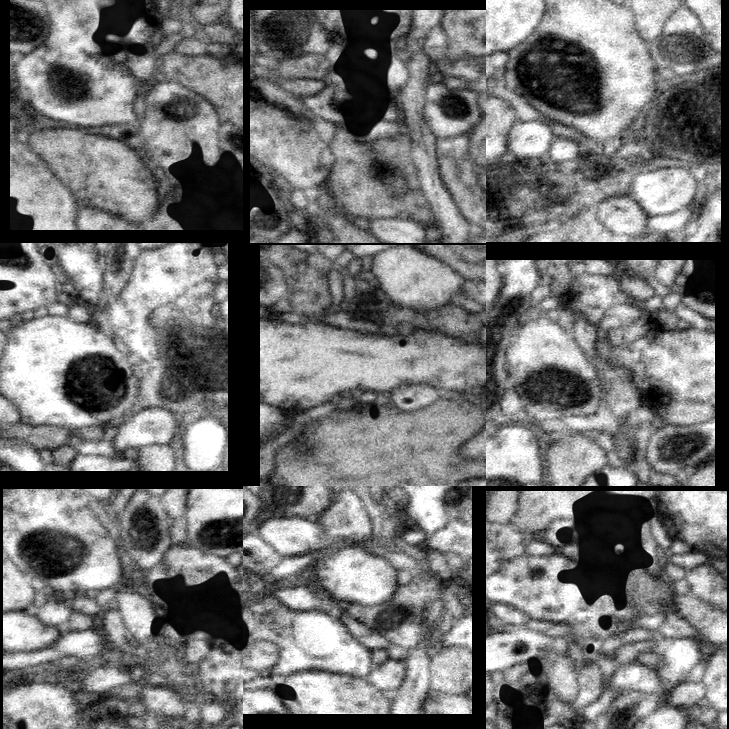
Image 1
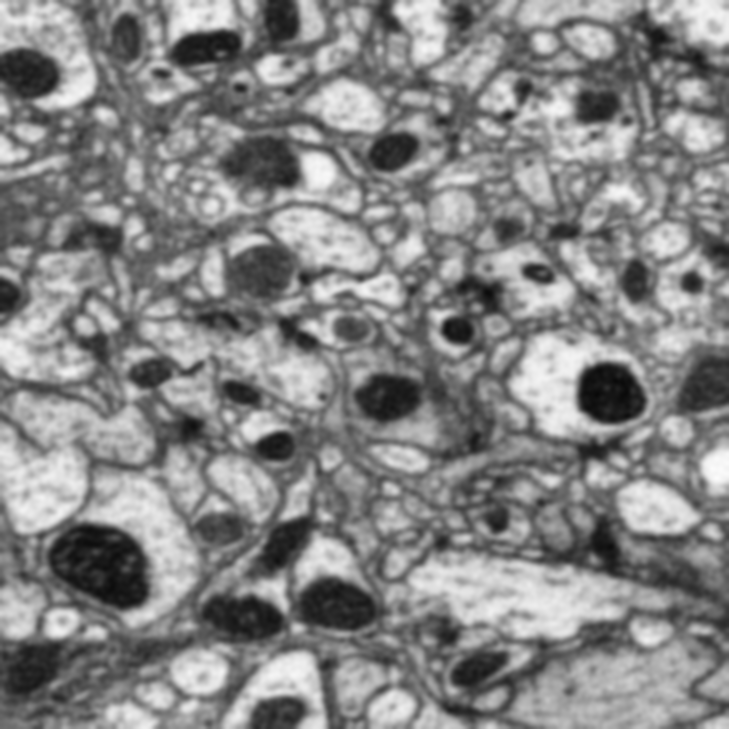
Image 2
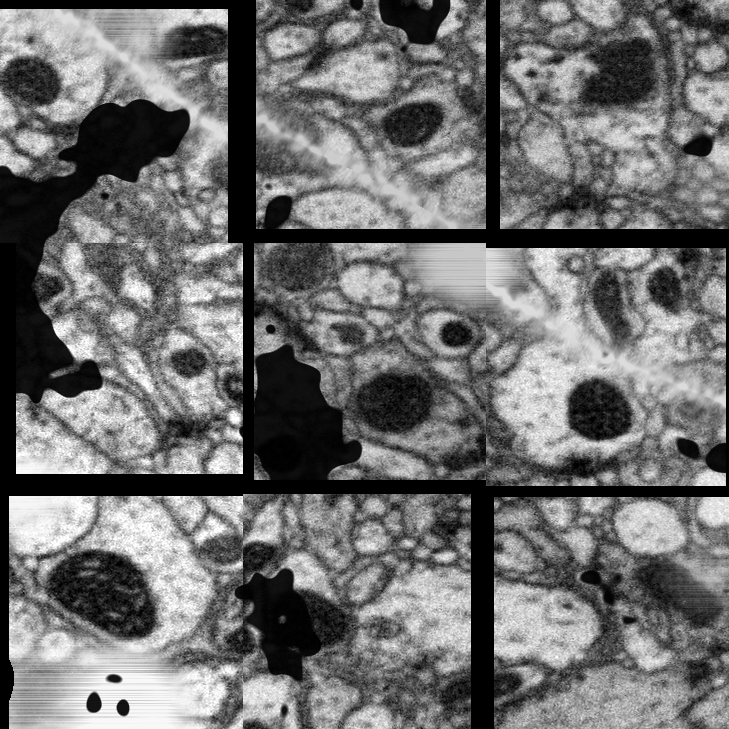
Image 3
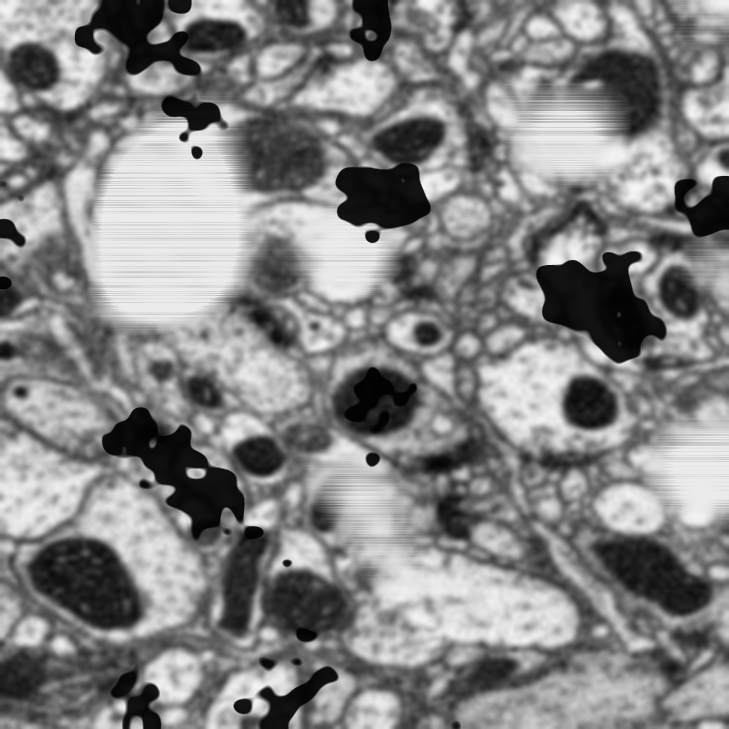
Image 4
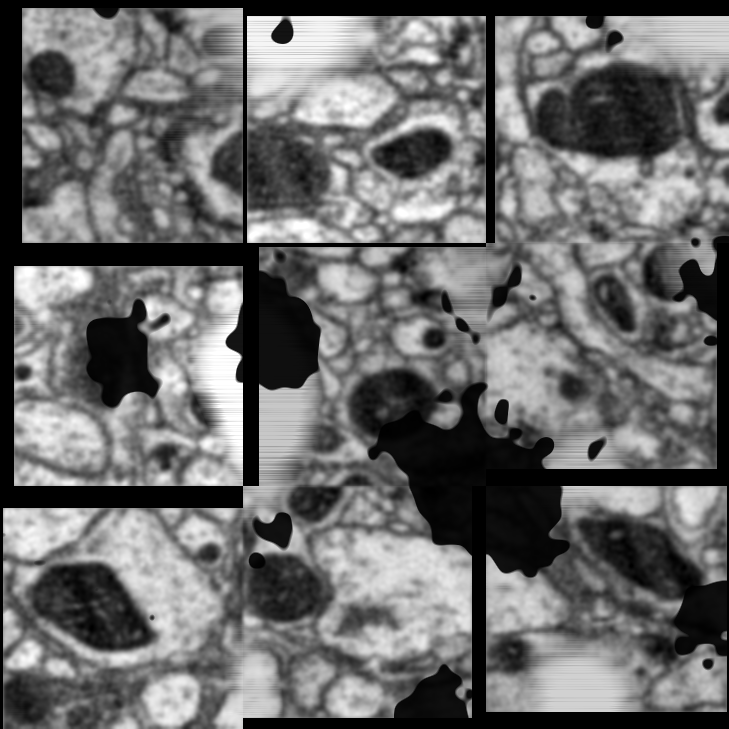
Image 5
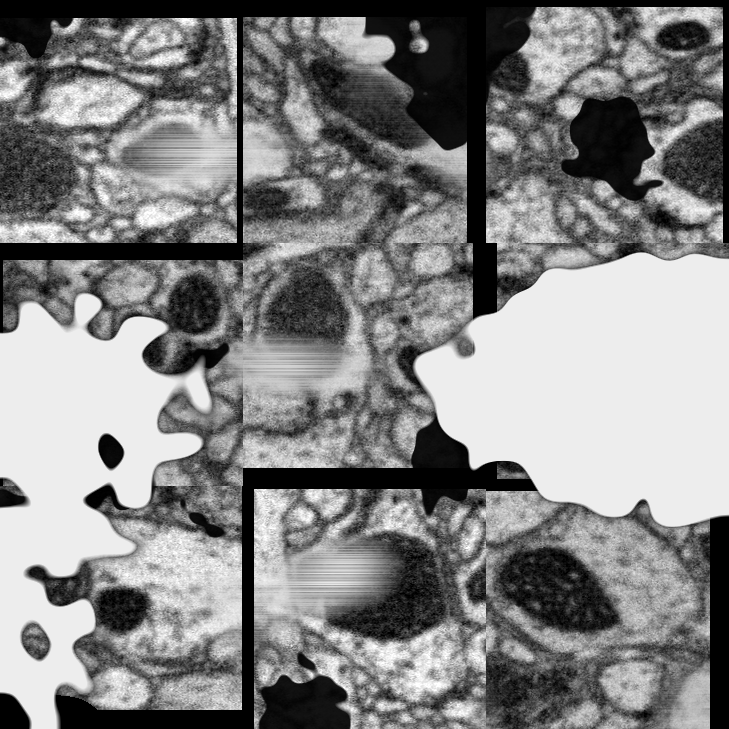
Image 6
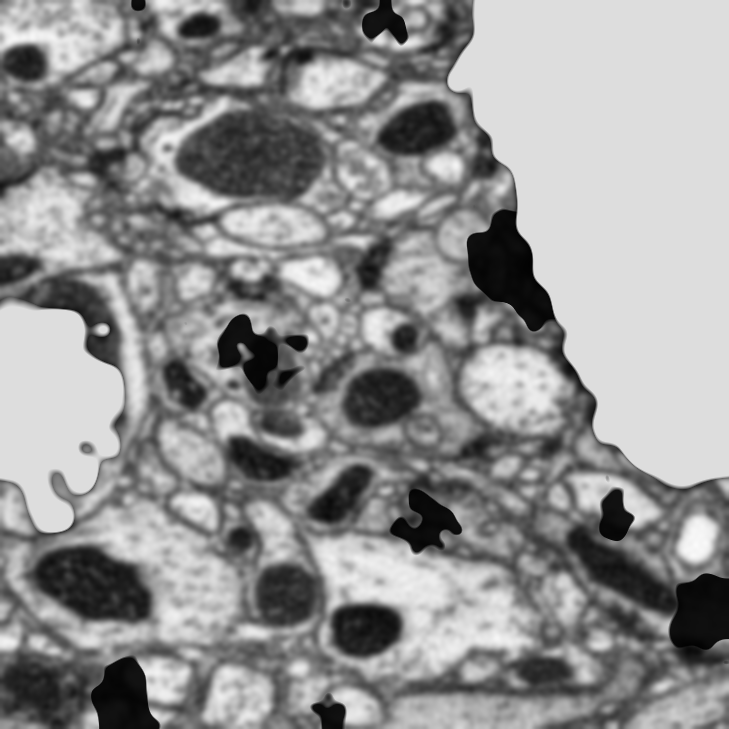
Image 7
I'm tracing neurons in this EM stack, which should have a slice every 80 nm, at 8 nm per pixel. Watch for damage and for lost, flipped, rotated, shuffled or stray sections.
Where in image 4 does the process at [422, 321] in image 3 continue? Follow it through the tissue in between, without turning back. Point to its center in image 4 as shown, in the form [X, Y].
[420, 333]

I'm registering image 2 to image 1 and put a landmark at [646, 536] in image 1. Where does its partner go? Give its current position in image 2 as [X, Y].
[632, 51]

